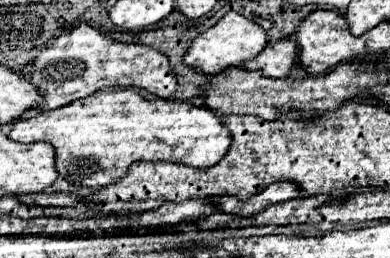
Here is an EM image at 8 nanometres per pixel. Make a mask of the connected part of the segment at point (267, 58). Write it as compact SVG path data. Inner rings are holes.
M278 40L278 42L268 42L268 46L250 62L244 62L242 66L246 70L260 70L268 78L286 78L290 76L290 70L296 60L296 42L292 40Z

